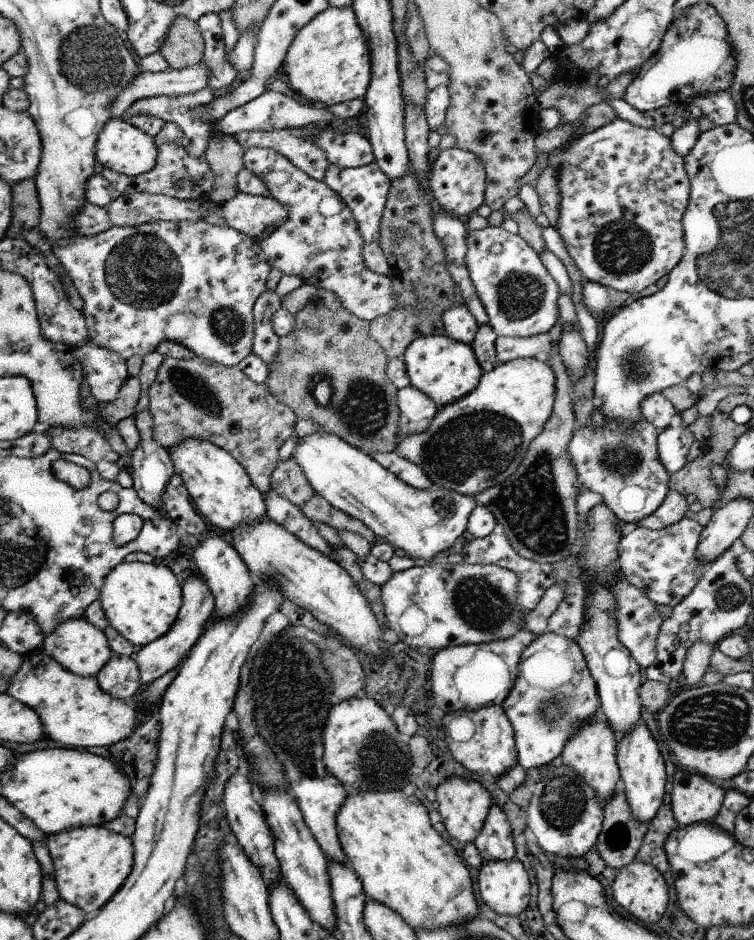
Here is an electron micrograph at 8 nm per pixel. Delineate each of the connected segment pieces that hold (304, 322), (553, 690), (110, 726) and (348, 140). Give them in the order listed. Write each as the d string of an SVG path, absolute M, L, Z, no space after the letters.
M318 298L310 301L294 316L294 330L292 330L290 334L279 337L279 355L277 356L275 363L270 366L269 377L264 382L269 386L272 394L278 399L284 400L286 404L289 404L301 419L312 419L315 423L318 423L321 426L324 433L332 433L333 435L339 436L347 441L348 444L355 446L357 449L363 450L369 455L374 451L387 453L396 450L398 443L399 418L401 417L396 402L396 395L399 389L397 389L394 386L394 383L388 378L387 364L389 363L390 358L385 353L385 350L370 336L370 323L354 316L354 314L347 311L344 307L337 311L333 311Z
M542 633L522 653L519 673L501 704L515 732L517 762L525 770L558 758L568 739L599 710L595 680L578 643L558 633Z
M42 650L30 658L24 656L7 693L39 714L46 736L74 749L116 744L128 738L136 726L135 696L126 700L112 697L101 688L97 677L77 675Z
M332 129L321 130L317 145L327 152L331 165L350 168L375 162L370 141L356 129L343 134Z

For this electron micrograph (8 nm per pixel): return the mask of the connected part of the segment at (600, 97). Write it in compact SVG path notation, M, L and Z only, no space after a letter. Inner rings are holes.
M591 72L586 82L580 85L564 84L560 79L538 95L538 103L542 110L548 108L559 110L561 124L566 124L579 120L592 105L605 100L624 99L626 88L635 76L636 72L622 72L618 78L614 78L602 88L597 86L600 77L596 72Z

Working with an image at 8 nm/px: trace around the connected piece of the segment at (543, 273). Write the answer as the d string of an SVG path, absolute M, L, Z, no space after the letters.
M486 227L481 230L468 229L467 251L465 254L473 287L476 289L480 302L489 316L489 325L497 336L529 337L540 333L548 333L560 318L558 283L546 270L541 256L519 235L512 234L504 227Z

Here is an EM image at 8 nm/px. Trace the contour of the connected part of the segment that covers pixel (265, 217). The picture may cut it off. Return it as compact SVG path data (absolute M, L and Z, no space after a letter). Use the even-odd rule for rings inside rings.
M241 192L222 205L213 204L213 207L221 208L220 214L226 219L226 225L257 239L265 228L286 223L289 215L287 206L272 196Z

